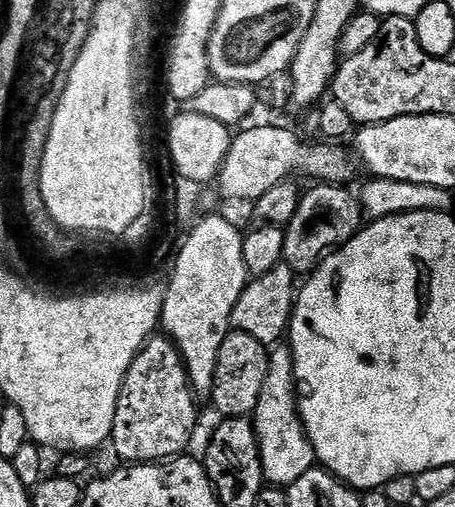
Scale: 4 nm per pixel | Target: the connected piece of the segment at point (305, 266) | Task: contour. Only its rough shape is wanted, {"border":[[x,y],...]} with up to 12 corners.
{"border":[[315,185],[285,228],[306,277],[364,226],[356,192]]}

